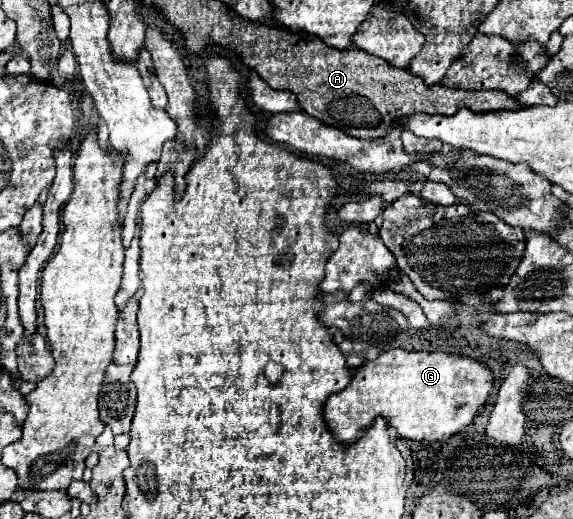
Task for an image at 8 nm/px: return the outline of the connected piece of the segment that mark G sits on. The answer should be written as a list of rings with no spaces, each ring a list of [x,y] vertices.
[[[400,348],[386,350],[372,362],[364,362],[356,372],[352,382],[332,394],[324,402],[324,422],[332,432],[334,440],[340,444],[354,444],[360,434],[370,428],[376,416],[382,416],[392,428],[396,428],[398,438],[404,440],[448,440],[460,428],[472,424],[478,410],[484,406],[488,394],[492,390],[492,372],[482,364],[466,356],[444,354],[444,352],[406,352]]]

